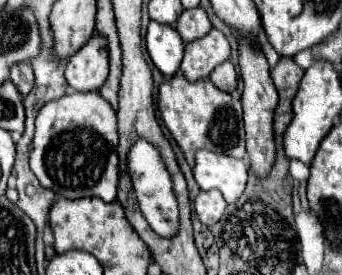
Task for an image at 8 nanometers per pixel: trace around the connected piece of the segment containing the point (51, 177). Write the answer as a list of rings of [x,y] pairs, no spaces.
[[[73,92],[47,102],[35,120],[31,170],[43,188],[63,198],[97,196],[105,202],[117,198],[117,116],[99,92]]]

